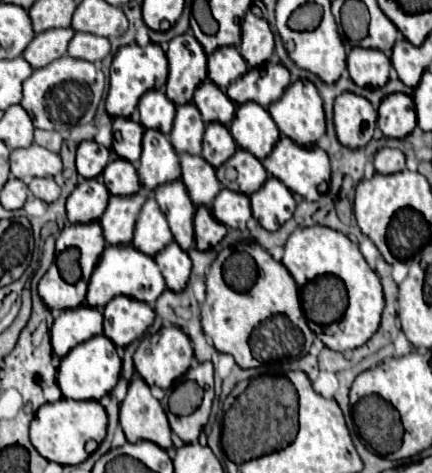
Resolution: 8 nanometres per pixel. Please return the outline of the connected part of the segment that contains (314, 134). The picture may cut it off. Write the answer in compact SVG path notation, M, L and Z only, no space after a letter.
M307 79L293 81L283 97L269 105L269 113L279 131L299 145L313 145L325 133L323 99Z

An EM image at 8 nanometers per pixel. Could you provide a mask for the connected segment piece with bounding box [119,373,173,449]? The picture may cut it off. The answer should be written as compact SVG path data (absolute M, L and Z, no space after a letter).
M137 373L129 381L127 397L121 403L119 421L129 443L147 439L163 449L173 447L167 415L161 403L151 395L149 385Z

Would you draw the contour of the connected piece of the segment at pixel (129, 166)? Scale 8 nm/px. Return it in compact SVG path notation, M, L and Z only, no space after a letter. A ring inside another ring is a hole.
M119 157L111 159L103 169L103 183L111 195L133 195L141 187L135 165Z

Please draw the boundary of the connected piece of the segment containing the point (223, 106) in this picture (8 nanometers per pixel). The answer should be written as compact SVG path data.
M205 79L195 89L193 103L199 107L199 111L207 123L217 121L217 123L229 125L229 121L235 115L235 103L229 101L227 93L221 91L217 85L213 85L213 81L209 81L209 79Z

